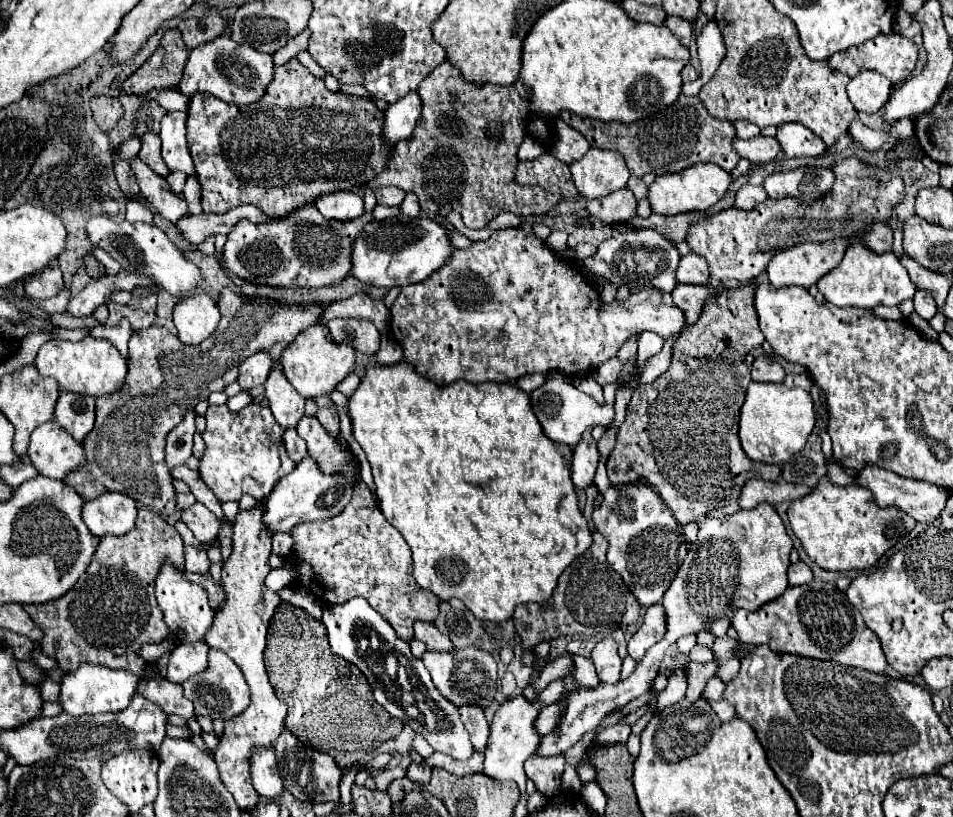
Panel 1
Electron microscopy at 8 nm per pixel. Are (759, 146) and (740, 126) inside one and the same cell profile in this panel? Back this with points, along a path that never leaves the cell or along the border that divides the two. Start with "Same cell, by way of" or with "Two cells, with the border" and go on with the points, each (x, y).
Two cells, with the border (736, 136), (739, 139), (747, 140), (756, 137), (760, 134)

